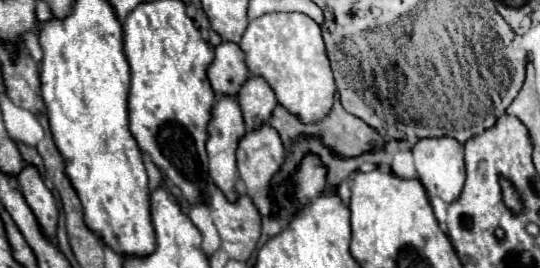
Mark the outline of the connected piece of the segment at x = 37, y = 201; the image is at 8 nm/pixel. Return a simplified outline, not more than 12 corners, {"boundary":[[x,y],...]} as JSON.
{"boundary":[[36,166],[16,176],[28,206],[48,238],[56,234],[58,208]]}

